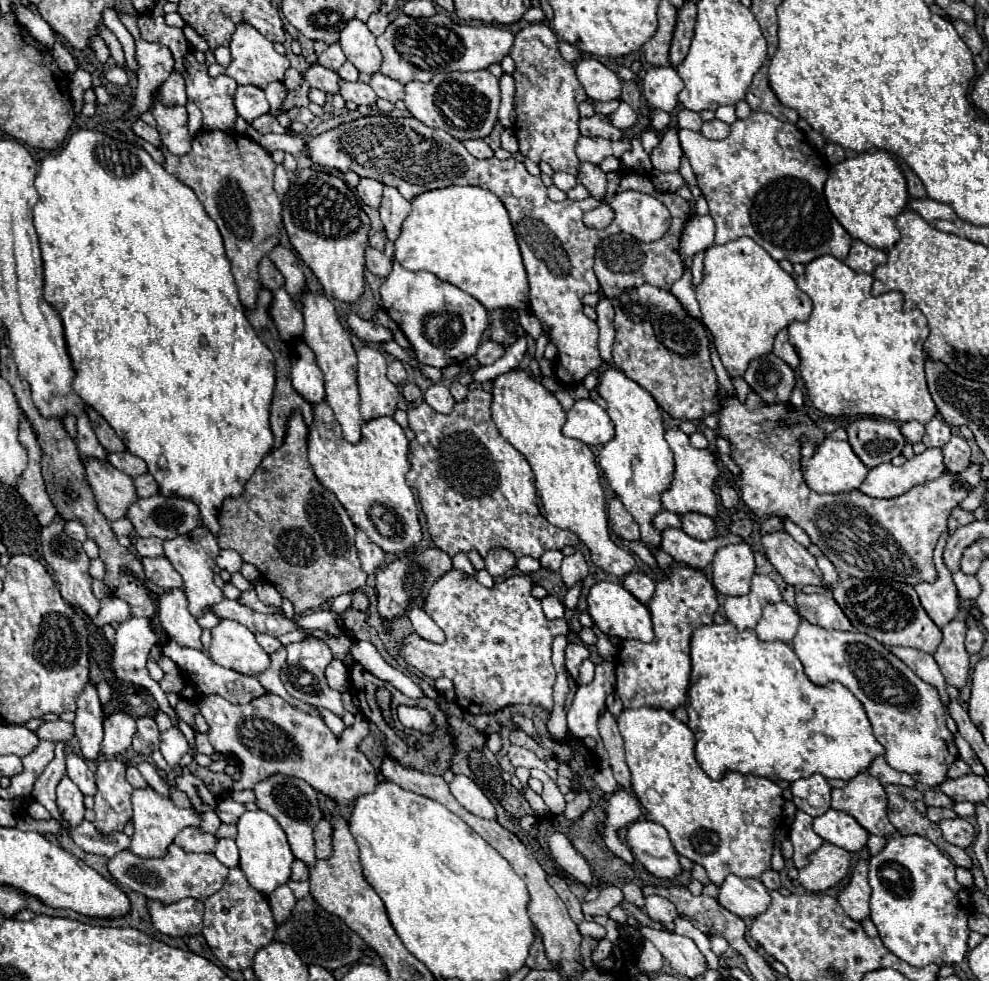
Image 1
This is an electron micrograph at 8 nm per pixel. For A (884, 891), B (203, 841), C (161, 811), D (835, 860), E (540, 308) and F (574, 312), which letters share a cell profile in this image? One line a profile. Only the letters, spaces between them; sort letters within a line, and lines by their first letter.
A
B
C
D
E F

